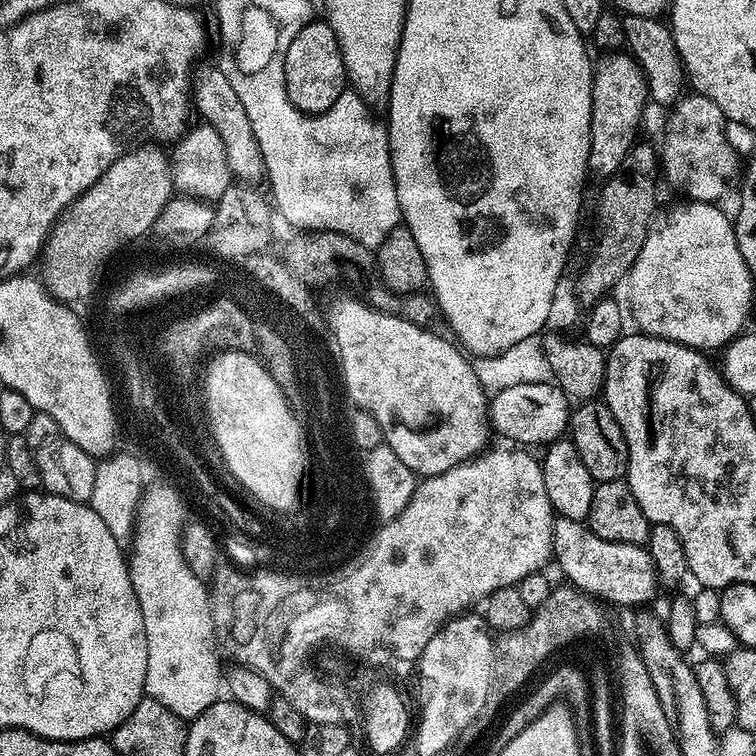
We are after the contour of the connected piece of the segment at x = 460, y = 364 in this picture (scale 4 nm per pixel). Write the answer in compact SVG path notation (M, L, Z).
M352 294L338 297L329 306L328 328L332 331L333 338L336 339L336 352L340 355L340 368L344 371L344 388L348 391L349 398L356 403L355 407L357 409L369 412L373 419L378 422L378 426L384 435L384 443L390 446L390 450L394 450L394 454L398 454L398 458L402 458L402 462L406 462L406 466L411 472L416 473L417 477L437 476L454 466L463 464L466 460L479 457L483 453L480 451L483 450L488 436L490 437L490 425L488 422L490 400L483 386L479 384L478 378L475 377L472 369L473 361L451 339L448 339L449 341L443 340L442 337L435 336L432 330L428 328L419 328L418 325L406 322L402 318L380 312Z

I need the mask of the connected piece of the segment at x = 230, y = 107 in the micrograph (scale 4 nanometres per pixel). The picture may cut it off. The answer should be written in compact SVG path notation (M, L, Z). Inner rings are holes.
M200 62L195 65L190 76L190 100L194 105L195 115L197 112L203 123L218 130L223 145L226 146L226 160L230 162L233 177L240 182L256 182L259 176L261 179L265 171L262 150L258 150L258 138L254 138L250 118L246 118L246 110L243 109L234 86L230 86L226 74L222 74L222 70L215 63Z

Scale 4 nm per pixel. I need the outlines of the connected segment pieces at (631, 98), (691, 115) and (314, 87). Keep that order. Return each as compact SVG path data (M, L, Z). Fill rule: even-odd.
M610 54L606 60L595 65L592 74L592 113L590 114L590 158L588 170L593 177L613 176L622 165L627 152L638 142L636 131L641 131L645 104L650 100L648 83L644 81L644 72L628 54Z
M695 94L681 95L675 104L671 105L667 113L667 124L662 129L664 145L659 145L659 163L662 165L662 176L668 179L668 184L672 188L677 188L681 192L681 197L693 200L707 200L709 202L723 201L723 196L727 194L728 187L732 183L735 185L742 176L742 156L736 153L736 148L732 145L732 140L728 137L729 121L725 120L722 110L710 102L710 98Z
M314 18L290 37L284 50L284 65L286 94L290 94L290 102L298 110L313 114L330 110L346 90L348 71L342 62L342 50L334 30L323 19Z

